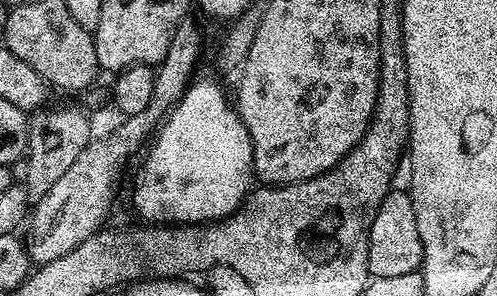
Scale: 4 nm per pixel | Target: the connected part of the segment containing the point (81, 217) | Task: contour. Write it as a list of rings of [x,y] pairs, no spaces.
[[[183,21],[174,30],[172,41],[168,45],[168,53],[162,63],[157,64],[154,72],[154,88],[151,101],[140,113],[123,118],[122,124],[111,135],[103,139],[95,138],[72,161],[60,181],[44,193],[44,197],[33,204],[32,214],[28,220],[28,250],[35,264],[41,265],[56,261],[56,257],[64,257],[64,253],[72,253],[76,245],[88,241],[103,226],[106,214],[114,203],[114,190],[118,187],[118,178],[126,167],[126,162],[134,154],[147,146],[148,140],[158,130],[163,119],[170,110],[184,97],[195,78],[194,70],[198,67],[198,58],[202,55],[202,31],[194,23]]]

